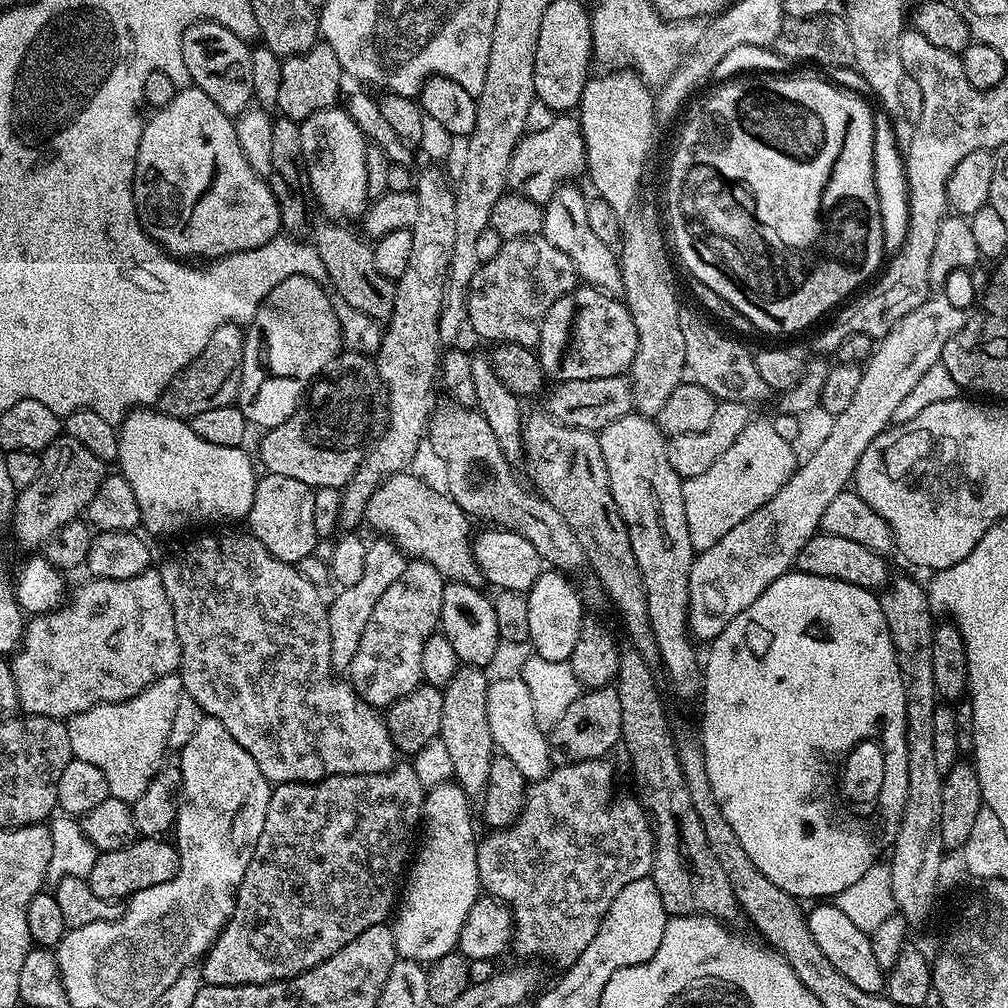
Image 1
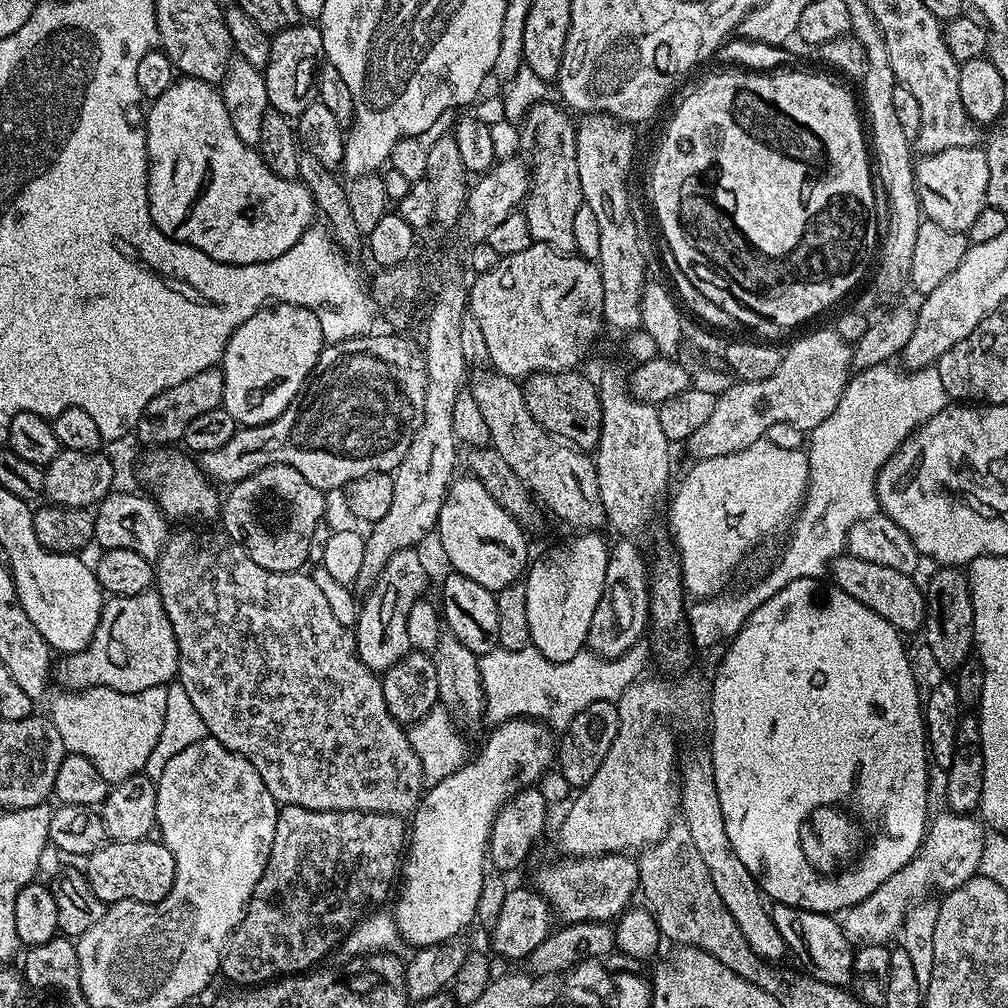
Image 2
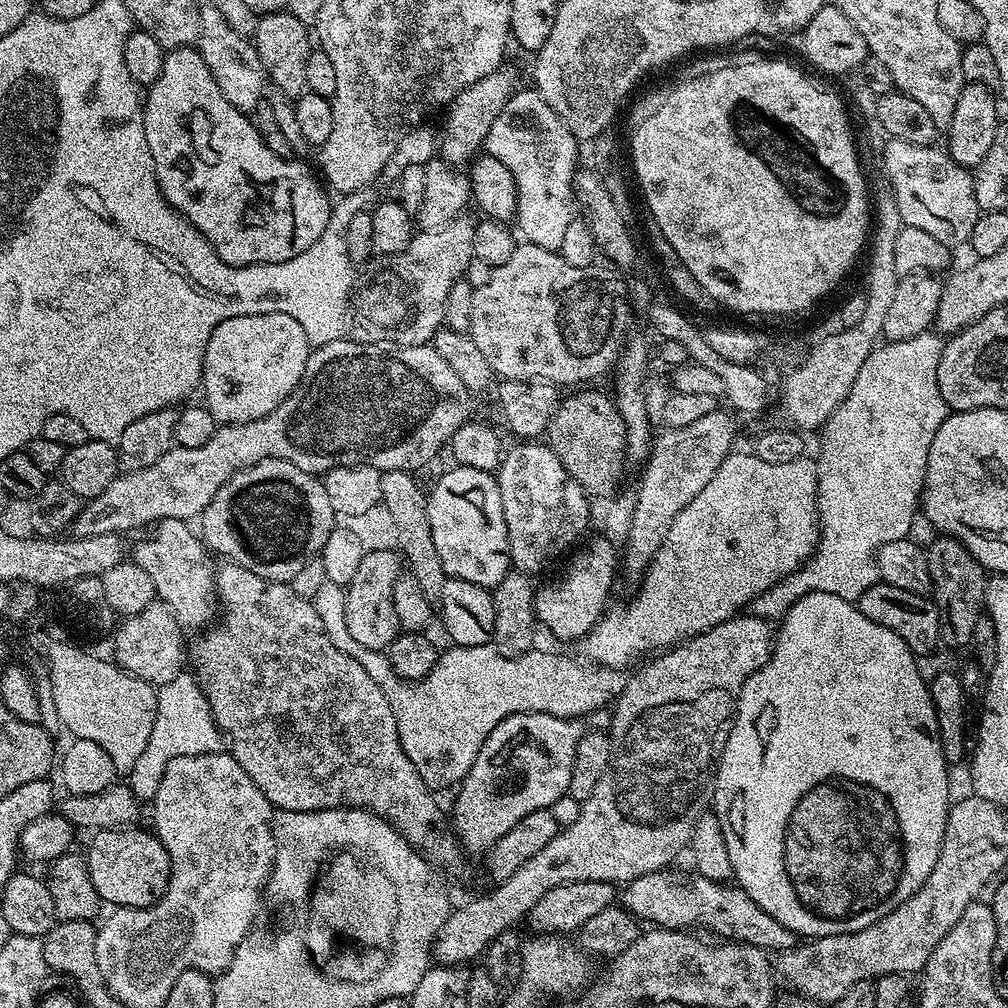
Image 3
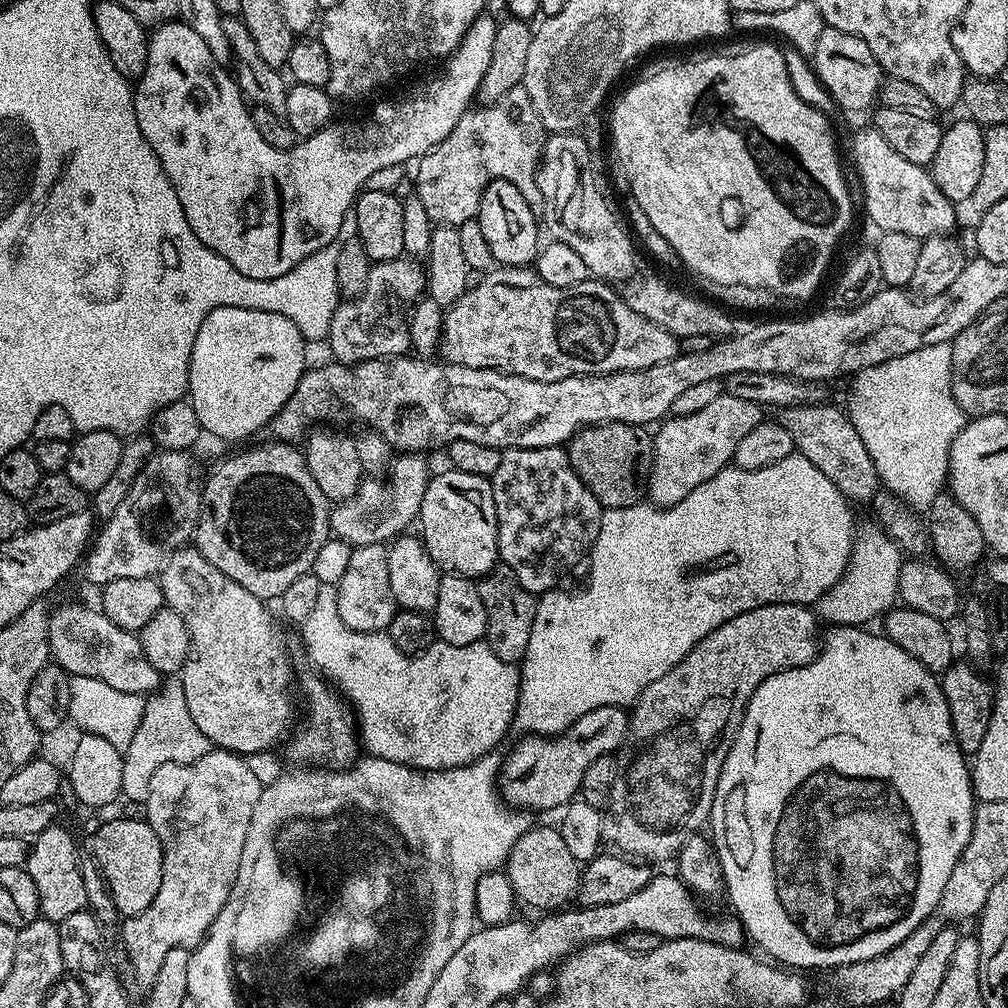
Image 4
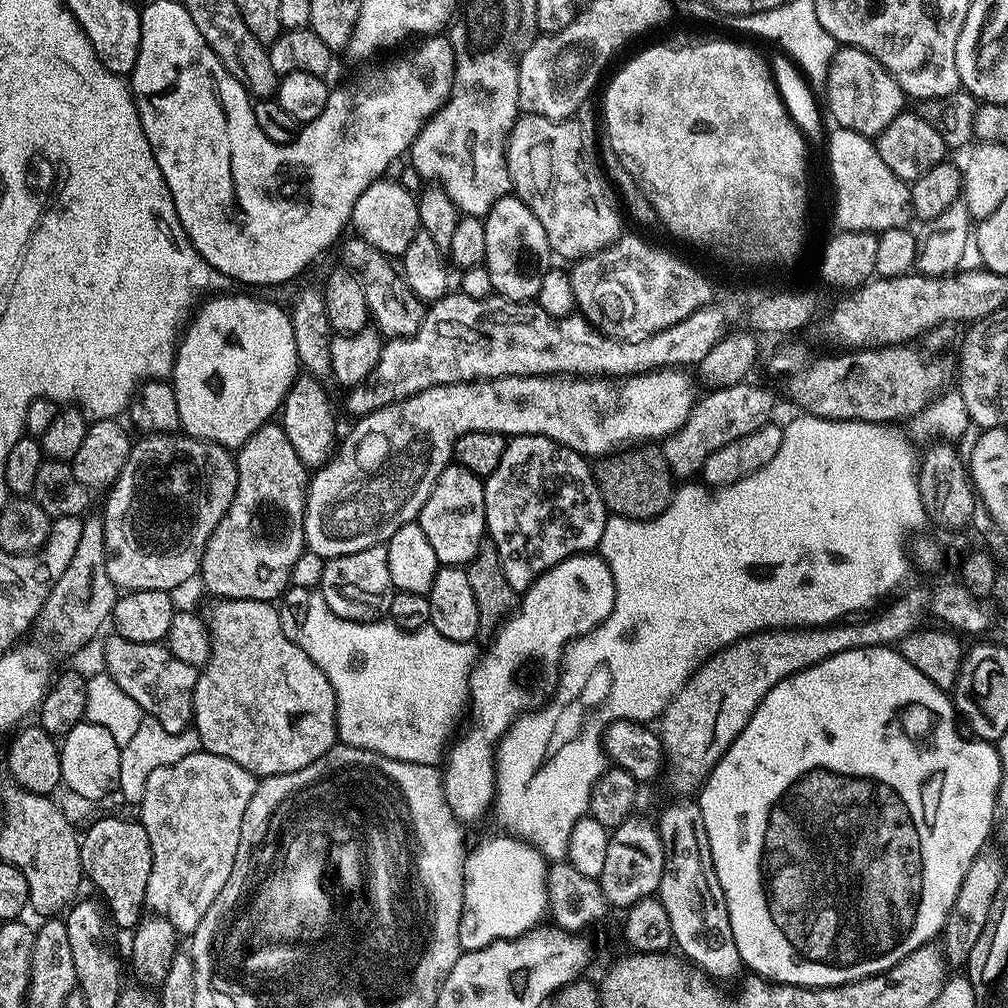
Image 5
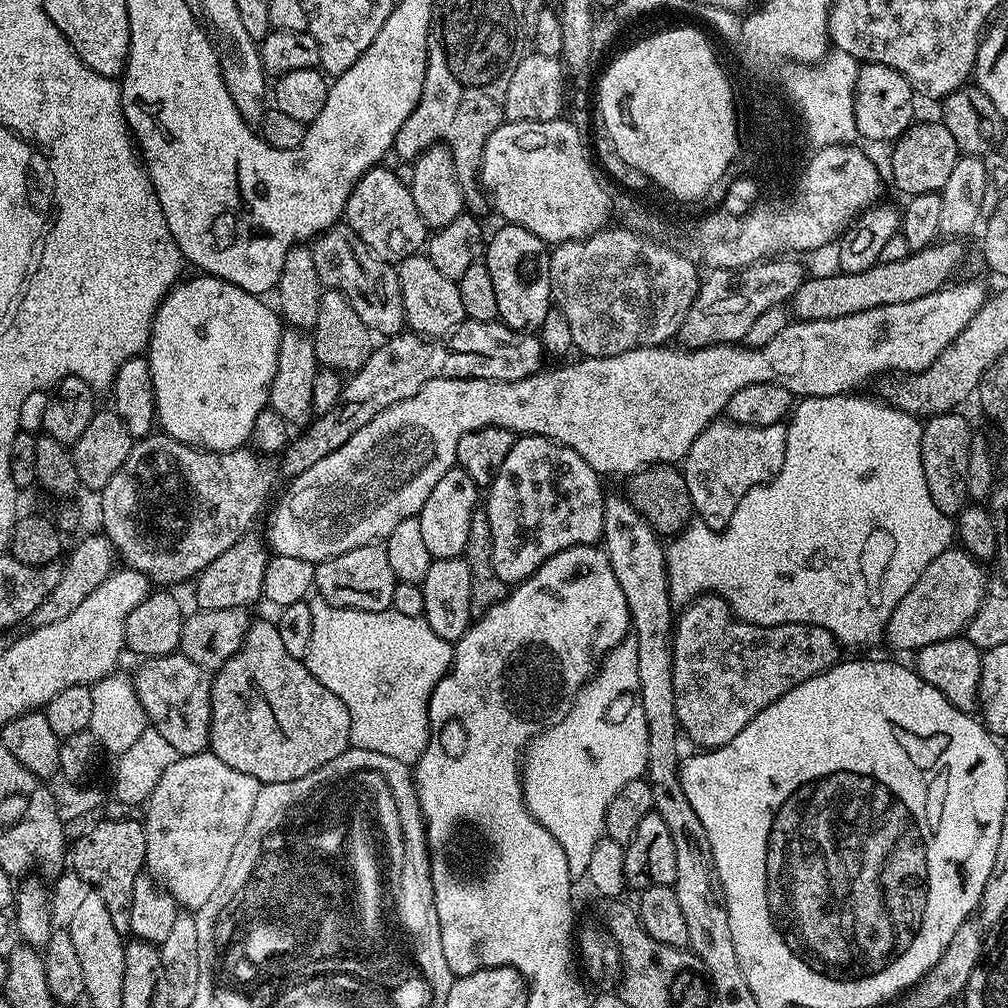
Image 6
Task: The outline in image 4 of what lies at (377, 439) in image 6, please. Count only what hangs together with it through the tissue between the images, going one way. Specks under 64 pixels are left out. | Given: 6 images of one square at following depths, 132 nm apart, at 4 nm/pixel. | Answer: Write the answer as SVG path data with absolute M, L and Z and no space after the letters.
M405 452L391 461L383 478L365 478L350 498L335 505L330 512L330 532L347 544L384 544L401 535L408 523L420 514L424 491L430 479L425 457L418 452Z

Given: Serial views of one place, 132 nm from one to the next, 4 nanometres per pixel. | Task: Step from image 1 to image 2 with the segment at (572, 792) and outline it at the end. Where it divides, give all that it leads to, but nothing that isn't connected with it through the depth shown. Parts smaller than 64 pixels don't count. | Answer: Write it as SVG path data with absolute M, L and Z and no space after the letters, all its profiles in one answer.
M631 855L598 856L595 858L568 858L557 868L540 868L536 872L535 891L543 896L555 919L564 924L582 922L612 922L633 903L632 895L637 895L640 886L640 865Z

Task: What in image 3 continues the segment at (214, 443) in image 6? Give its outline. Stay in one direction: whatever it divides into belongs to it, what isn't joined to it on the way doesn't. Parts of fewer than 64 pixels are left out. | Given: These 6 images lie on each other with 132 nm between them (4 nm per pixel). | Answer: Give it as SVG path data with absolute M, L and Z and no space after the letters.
M250 314L242 318L230 318L222 322L210 334L210 342L204 355L204 374L202 377L203 403L214 414L217 425L250 422L270 414L298 386L306 370L310 345L306 330L290 314Z

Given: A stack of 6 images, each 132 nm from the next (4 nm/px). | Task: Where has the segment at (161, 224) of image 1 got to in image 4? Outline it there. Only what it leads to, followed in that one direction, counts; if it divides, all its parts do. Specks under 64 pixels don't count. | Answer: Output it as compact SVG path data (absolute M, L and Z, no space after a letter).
M488 14L480 15L462 38L456 51L443 61L444 76L436 76L433 80L426 81L421 88L406 93L401 100L382 101L373 110L369 120L364 120L361 124L354 125L353 128L348 124L333 122L327 128L318 130L318 134L301 139L292 148L278 150L274 146L270 146L266 142L266 138L262 138L262 134L258 134L258 126L254 126L249 105L244 105L246 103L244 93L237 86L233 73L225 65L219 64L214 58L214 54L210 54L210 46L206 46L206 42L202 42L202 38L198 34L194 34L194 30L189 24L183 22L161 24L148 37L146 70L134 84L132 101L138 118L138 126L142 130L142 138L146 138L146 142L150 142L150 150L154 150L154 154L158 154L158 162L162 162L162 170L166 174L166 178L170 178L170 182L174 186L174 194L178 194L178 202L182 202L182 210L186 214L186 222L190 222L190 230L194 230L194 234L198 234L198 238L206 246L210 246L210 250L222 254L222 258L226 258L226 262L230 262L230 266L234 266L234 270L246 274L246 278L262 278L263 280L282 278L282 274L294 270L294 266L298 266L298 262L310 258L310 254L322 250L327 244L338 239L342 218L346 218L346 214L353 211L357 196L365 191L370 174L374 174L374 170L382 170L386 166L394 166L395 164L407 165L408 160L412 159L415 161L427 154L434 146L438 146L438 142L442 142L442 138L446 138L446 134L450 134L450 130L454 130L454 126L458 126L458 118L462 118L462 114L473 107L474 97L479 93L482 78L490 66L496 25L497 21L491 20Z

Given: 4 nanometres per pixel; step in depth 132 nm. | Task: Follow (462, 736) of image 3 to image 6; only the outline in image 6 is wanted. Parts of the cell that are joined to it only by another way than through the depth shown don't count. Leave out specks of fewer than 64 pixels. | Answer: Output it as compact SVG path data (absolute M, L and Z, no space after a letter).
M316 594L308 600L310 614L314 618L310 630L310 646L306 663L310 674L334 694L342 698L350 714L351 747L374 750L374 754L386 754L386 758L398 758L409 766L426 750L428 745L428 700L434 686L452 665L453 645L438 638L423 616L406 618L406 614L394 611L367 612L353 608L339 608Z

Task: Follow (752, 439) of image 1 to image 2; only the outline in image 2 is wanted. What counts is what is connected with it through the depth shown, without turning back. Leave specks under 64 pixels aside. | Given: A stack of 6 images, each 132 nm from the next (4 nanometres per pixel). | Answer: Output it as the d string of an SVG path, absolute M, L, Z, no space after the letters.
M765 438L754 446L746 446L746 450L722 454L722 458L698 460L691 466L693 468L685 474L676 497L675 492L671 497L672 536L676 539L674 552L680 561L685 593L692 598L716 598L724 592L732 571L759 540L774 535L779 528L789 527L808 491L808 454L804 450L779 449Z

